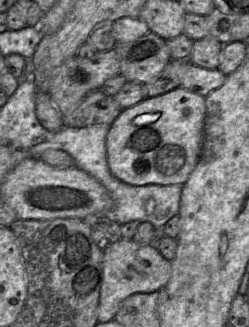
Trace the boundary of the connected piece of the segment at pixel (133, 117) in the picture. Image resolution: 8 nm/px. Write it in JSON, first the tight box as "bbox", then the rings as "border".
{"bbox":[106,87,205,186],"border":[[[181,87],[122,110],[106,138],[111,173],[134,186],[184,185],[200,159],[205,117],[205,97]]]}

